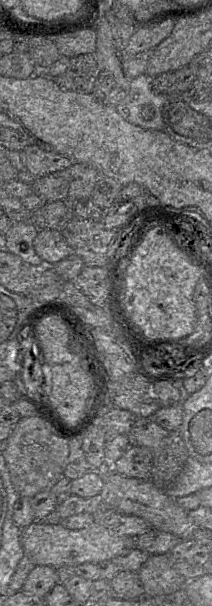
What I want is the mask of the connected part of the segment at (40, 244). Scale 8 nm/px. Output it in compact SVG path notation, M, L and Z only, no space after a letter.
M49 229L38 230L34 239L34 250L46 266L55 265L73 254L62 232Z

